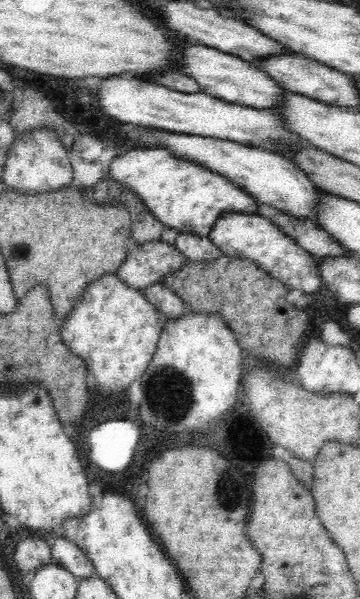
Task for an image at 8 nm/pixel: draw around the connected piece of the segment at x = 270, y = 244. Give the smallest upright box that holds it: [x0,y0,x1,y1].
[208,213,322,294]

